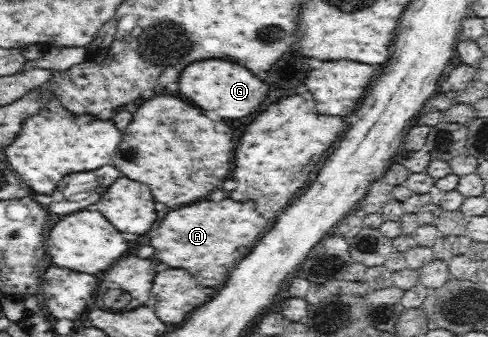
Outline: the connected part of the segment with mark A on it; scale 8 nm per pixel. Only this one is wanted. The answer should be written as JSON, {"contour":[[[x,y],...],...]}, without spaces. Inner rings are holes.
{"contour":[[[226,198],[216,204],[204,200],[166,214],[156,230],[158,234],[152,238],[154,256],[172,268],[190,270],[192,276],[200,278],[206,286],[220,286],[226,282],[228,272],[256,246],[264,226],[266,220],[256,212],[254,202],[234,202]]]}

